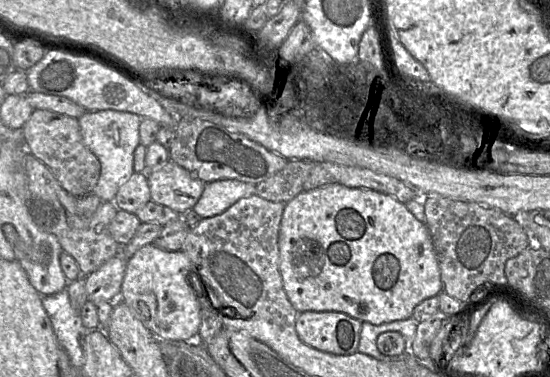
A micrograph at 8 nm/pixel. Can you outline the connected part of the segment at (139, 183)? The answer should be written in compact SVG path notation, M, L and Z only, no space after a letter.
M134 171L119 187L114 204L118 209L135 214L149 201L151 197L147 173Z

